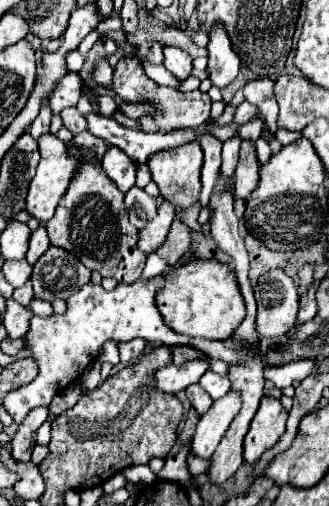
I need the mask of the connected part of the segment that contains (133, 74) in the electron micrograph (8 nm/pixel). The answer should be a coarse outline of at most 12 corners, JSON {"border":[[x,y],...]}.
{"border":[[142,42],[114,70],[112,92],[152,112],[146,134],[204,124],[210,96],[158,86],[144,62],[162,64],[162,44]]}

